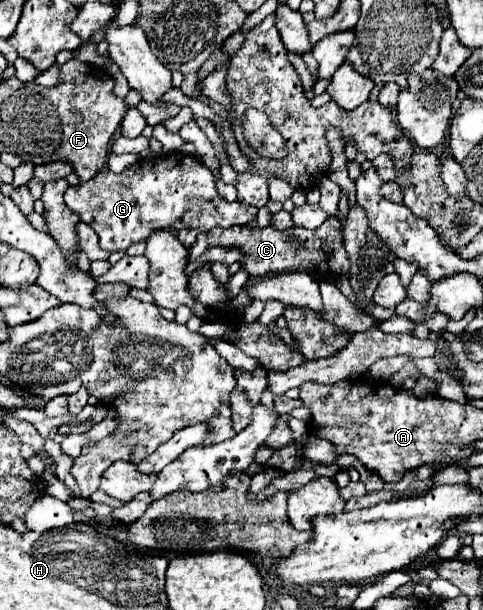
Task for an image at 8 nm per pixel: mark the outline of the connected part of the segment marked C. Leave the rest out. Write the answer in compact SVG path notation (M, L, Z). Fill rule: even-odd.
M329 217L319 229L301 229L293 227L287 231L277 231L275 227L229 227L221 229L215 227L213 231L201 233L197 241L189 247L187 259L193 261L201 257L205 251L213 247L223 247L223 249L237 249L245 255L241 261L241 269L245 269L249 275L265 275L265 273L285 273L289 269L299 269L309 275L313 275L317 281L323 281L329 273L329 279L337 277L351 277L349 271L349 259L343 249L343 237L341 237L341 225L337 217Z

